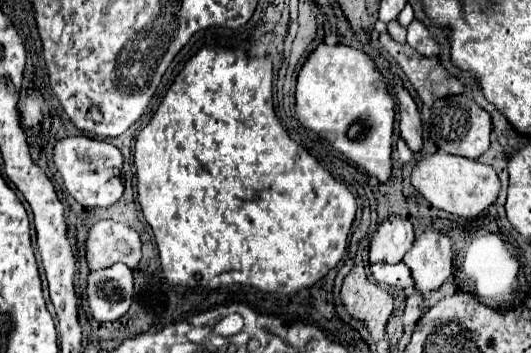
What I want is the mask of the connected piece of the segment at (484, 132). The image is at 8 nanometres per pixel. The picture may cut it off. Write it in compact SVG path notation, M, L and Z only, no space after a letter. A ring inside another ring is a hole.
M449 95L437 99L431 109L429 121L429 137L437 145L441 153L451 153L467 159L479 159L489 149L489 133L491 133L491 117L483 111L471 97L467 95Z

